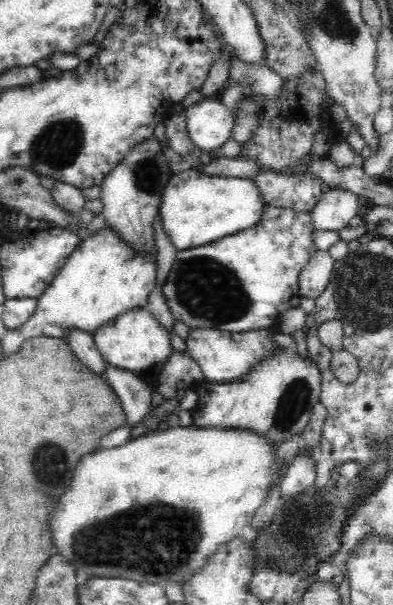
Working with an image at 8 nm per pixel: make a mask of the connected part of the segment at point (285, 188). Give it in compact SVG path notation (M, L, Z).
M259 172L251 178L267 205L291 208L293 212L310 212L327 190L323 181L308 174L291 176Z

